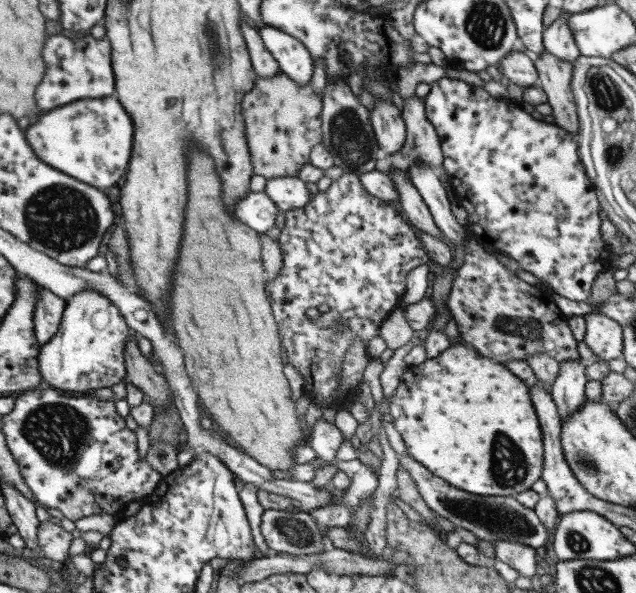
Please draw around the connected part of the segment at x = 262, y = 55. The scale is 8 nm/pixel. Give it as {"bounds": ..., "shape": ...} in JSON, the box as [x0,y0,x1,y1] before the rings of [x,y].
{"bounds":[240,20,279,77],"shape":[[[240,20],[240,29],[244,38],[249,60],[255,72],[256,77],[271,77],[279,72],[279,67],[275,59],[269,54],[269,51],[264,47],[257,27]]]}

